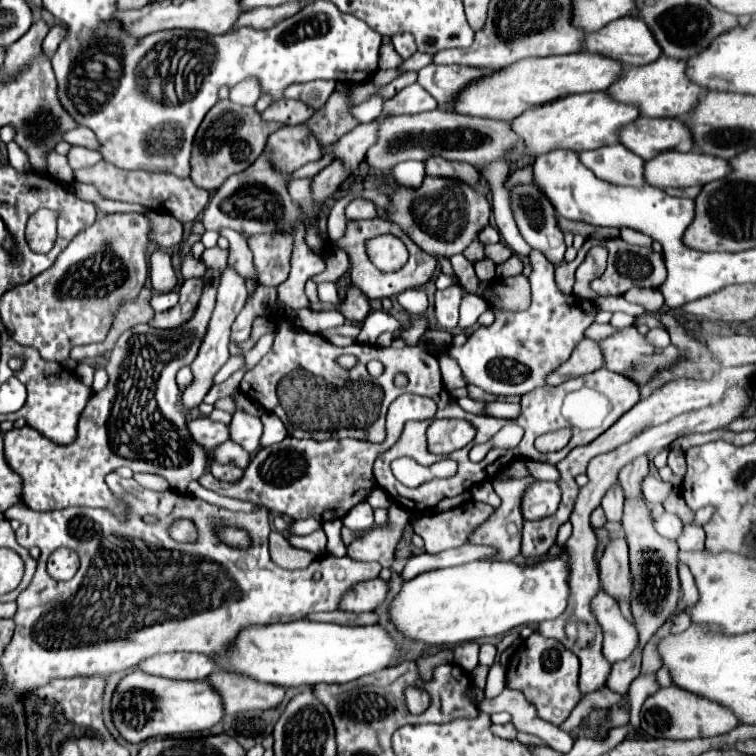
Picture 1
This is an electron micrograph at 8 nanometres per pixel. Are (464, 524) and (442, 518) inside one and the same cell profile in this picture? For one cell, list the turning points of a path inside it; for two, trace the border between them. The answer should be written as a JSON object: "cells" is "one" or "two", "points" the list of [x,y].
{"cells":"one","points":[[455,516]]}

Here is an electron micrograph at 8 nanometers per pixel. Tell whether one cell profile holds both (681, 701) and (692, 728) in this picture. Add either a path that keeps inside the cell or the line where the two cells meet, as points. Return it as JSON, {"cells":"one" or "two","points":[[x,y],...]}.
{"cells":"one","points":[[685,715]]}

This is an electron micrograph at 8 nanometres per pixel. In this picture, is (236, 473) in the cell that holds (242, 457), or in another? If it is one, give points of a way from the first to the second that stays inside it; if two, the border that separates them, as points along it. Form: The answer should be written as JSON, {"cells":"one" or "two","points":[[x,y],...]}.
{"cells":"two","points":[[209,460],[215,459],[216,461],[219,461],[221,464],[234,464],[235,466],[244,469]]}

